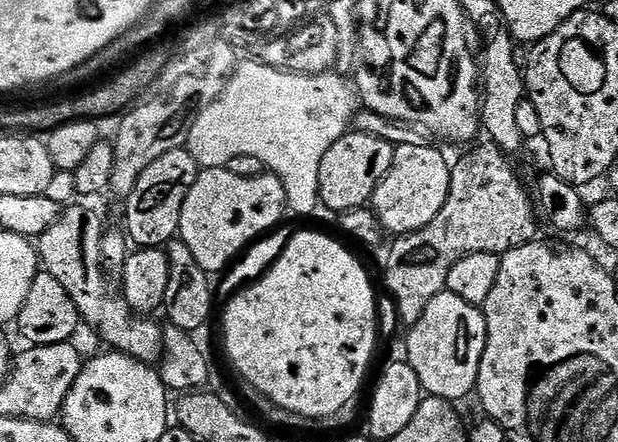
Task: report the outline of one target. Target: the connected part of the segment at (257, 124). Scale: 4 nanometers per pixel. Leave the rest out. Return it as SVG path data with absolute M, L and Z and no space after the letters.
M260 60L254 62L242 61L237 69L233 71L233 76L225 86L225 91L215 99L210 106L203 108L199 112L197 119L193 121L193 127L189 129L189 137L187 139L187 149L191 157L197 161L201 170L210 170L211 168L219 168L220 166L228 167L231 160L235 160L235 156L256 156L265 165L268 173L275 175L283 184L285 189L285 205L290 211L293 210L299 217L305 218L308 214L313 214L319 210L321 206L321 197L319 196L319 168L323 164L323 156L327 156L331 144L335 144L335 140L339 140L343 135L350 133L351 123L354 121L355 115L359 110L359 98L355 93L354 87L345 78L340 78L337 72L326 72L324 74L294 74L291 70L282 70L275 66L266 66Z

